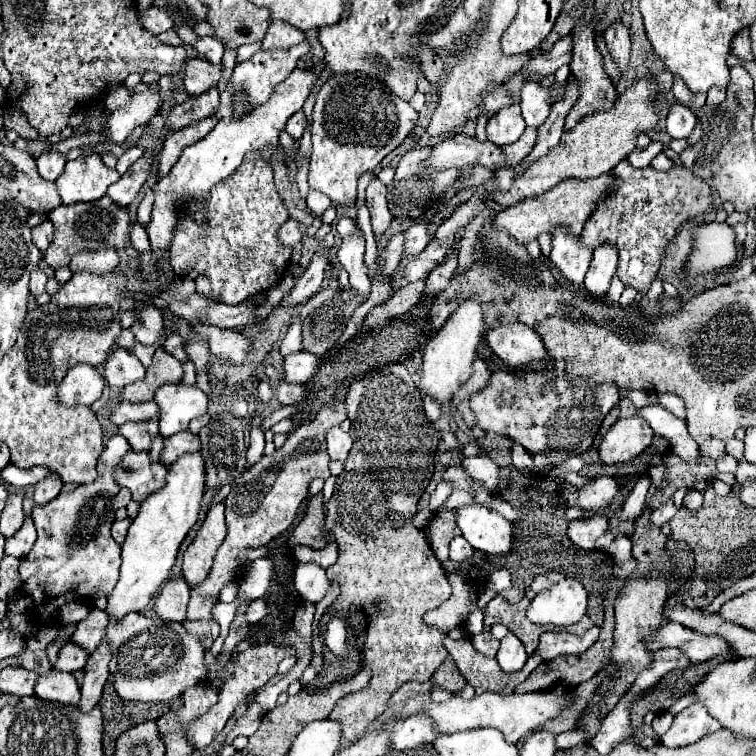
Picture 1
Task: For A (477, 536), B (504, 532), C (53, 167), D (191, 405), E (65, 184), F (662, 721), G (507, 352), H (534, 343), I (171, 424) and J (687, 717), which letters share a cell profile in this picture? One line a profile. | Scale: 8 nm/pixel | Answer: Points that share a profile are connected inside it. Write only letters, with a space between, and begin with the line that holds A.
A B
C
D I
E
F
G H
J

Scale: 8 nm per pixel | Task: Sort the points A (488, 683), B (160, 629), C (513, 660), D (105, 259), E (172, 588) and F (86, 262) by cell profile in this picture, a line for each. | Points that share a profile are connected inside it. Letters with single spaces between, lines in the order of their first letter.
A
B
C
D F
E

